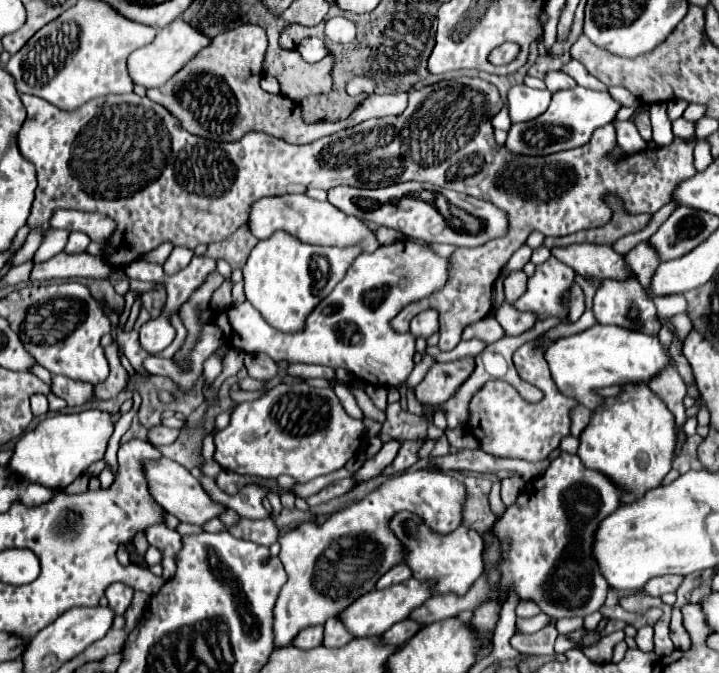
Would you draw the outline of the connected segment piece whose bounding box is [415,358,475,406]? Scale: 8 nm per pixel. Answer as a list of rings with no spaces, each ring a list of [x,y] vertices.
[[[461,358],[455,362],[439,364],[435,362],[429,372],[425,374],[423,382],[415,388],[415,396],[421,404],[441,404],[445,398],[451,398],[459,386],[469,378],[473,372],[473,358]]]

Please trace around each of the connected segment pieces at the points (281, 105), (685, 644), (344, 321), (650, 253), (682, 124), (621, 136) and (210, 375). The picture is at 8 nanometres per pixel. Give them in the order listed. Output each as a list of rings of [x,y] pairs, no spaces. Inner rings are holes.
[[[242,24],[233,32],[219,34],[211,44],[197,54],[189,64],[185,64],[165,86],[147,90],[147,98],[165,106],[181,126],[201,138],[217,142],[237,142],[247,132],[258,131],[291,142],[291,144],[309,144],[317,138],[335,134],[339,130],[351,128],[369,118],[385,118],[401,114],[407,106],[407,94],[375,94],[371,92],[357,110],[339,122],[315,122],[305,124],[301,108],[297,102],[291,102],[282,94],[267,94],[261,90],[259,80],[263,76],[261,62],[267,50],[267,36],[261,26]]]
[[[673,610],[673,616],[671,616],[671,622],[669,622],[669,630],[671,630],[671,640],[675,644],[675,648],[681,648],[681,650],[687,650],[691,646],[691,638],[681,622],[681,612],[679,610]]]
[[[405,238],[379,246],[371,254],[359,254],[345,278],[313,308],[299,332],[277,332],[249,302],[217,312],[213,324],[223,330],[223,314],[227,314],[231,326],[229,342],[235,340],[233,348],[243,352],[263,352],[289,364],[305,362],[345,368],[363,382],[393,386],[403,382],[413,370],[415,340],[411,334],[395,334],[389,320],[407,304],[439,292],[449,280],[449,270],[451,258],[441,258],[427,244]]]
[[[645,241],[639,243],[625,256],[627,265],[635,272],[639,282],[647,286],[649,274],[653,274],[653,270],[657,270],[657,266],[661,264],[661,258],[657,258],[657,250],[654,250],[649,241]]]
[[[683,118],[673,122],[673,136],[677,136],[677,138],[689,138],[689,136],[693,136],[693,130],[695,130],[693,122],[687,122]]]
[[[615,122],[617,128],[617,144],[627,150],[627,154],[637,154],[647,148],[647,142],[639,136],[633,122]]]
[[[209,356],[205,360],[205,364],[203,364],[203,380],[205,380],[205,384],[211,384],[221,374],[221,370],[223,370],[223,366],[221,366],[219,356]]]

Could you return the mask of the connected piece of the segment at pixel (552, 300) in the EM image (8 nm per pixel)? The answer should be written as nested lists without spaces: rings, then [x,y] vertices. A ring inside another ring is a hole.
[[[549,258],[541,266],[535,268],[535,274],[527,280],[525,294],[513,302],[513,306],[521,312],[535,312],[539,320],[569,316],[569,310],[563,304],[563,294],[571,286],[575,278],[573,268],[557,262],[557,258]]]

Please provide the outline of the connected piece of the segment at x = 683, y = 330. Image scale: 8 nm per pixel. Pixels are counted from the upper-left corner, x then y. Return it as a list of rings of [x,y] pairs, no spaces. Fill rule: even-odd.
[[[685,314],[675,316],[675,318],[673,318],[673,326],[675,326],[675,334],[677,334],[677,338],[679,338],[679,344],[683,344],[685,338],[687,338],[687,334],[691,332],[691,322],[689,322],[689,318],[687,318]]]

